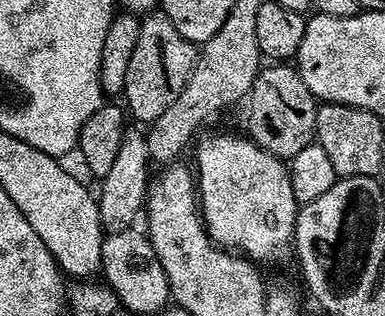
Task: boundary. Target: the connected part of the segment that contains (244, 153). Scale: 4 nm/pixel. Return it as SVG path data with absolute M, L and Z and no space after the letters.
M212 132L203 136L194 144L194 179L208 237L221 248L235 250L257 265L278 263L287 252L289 255L296 234L298 205L294 190L290 190L287 163L262 150L244 134Z

